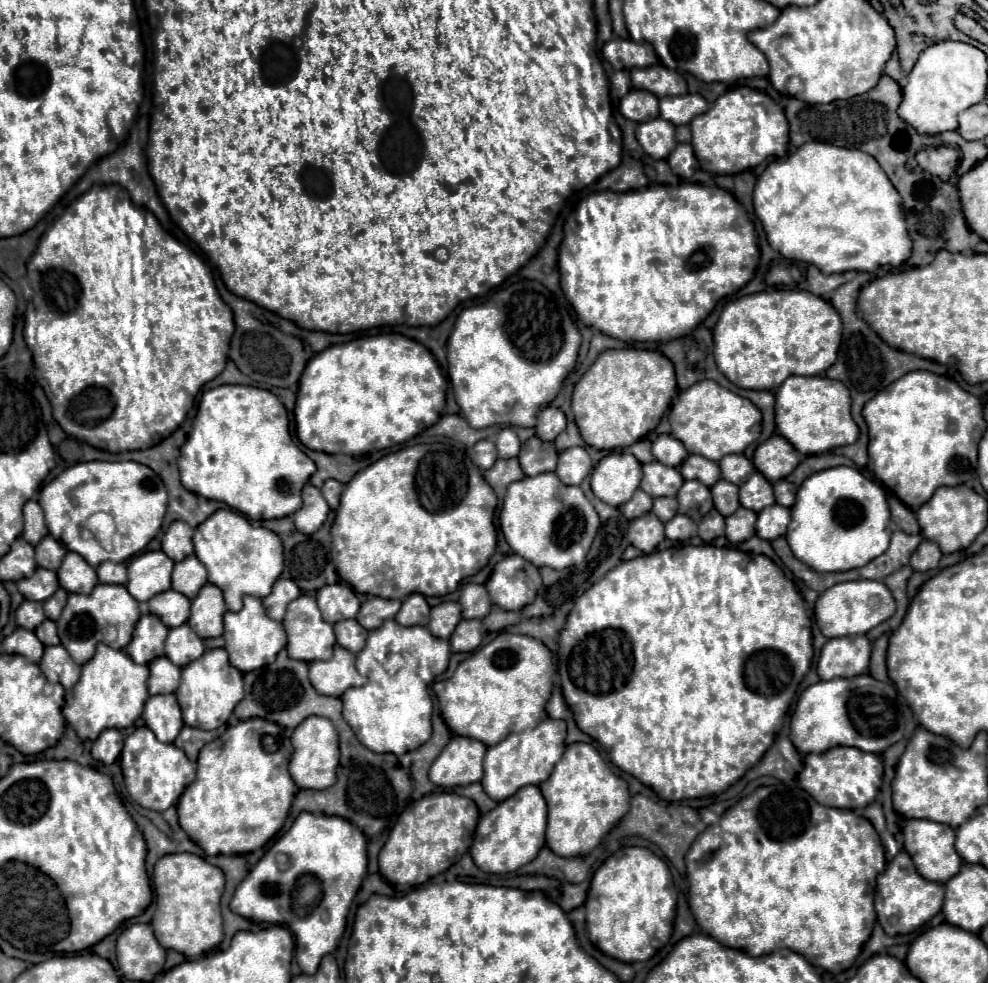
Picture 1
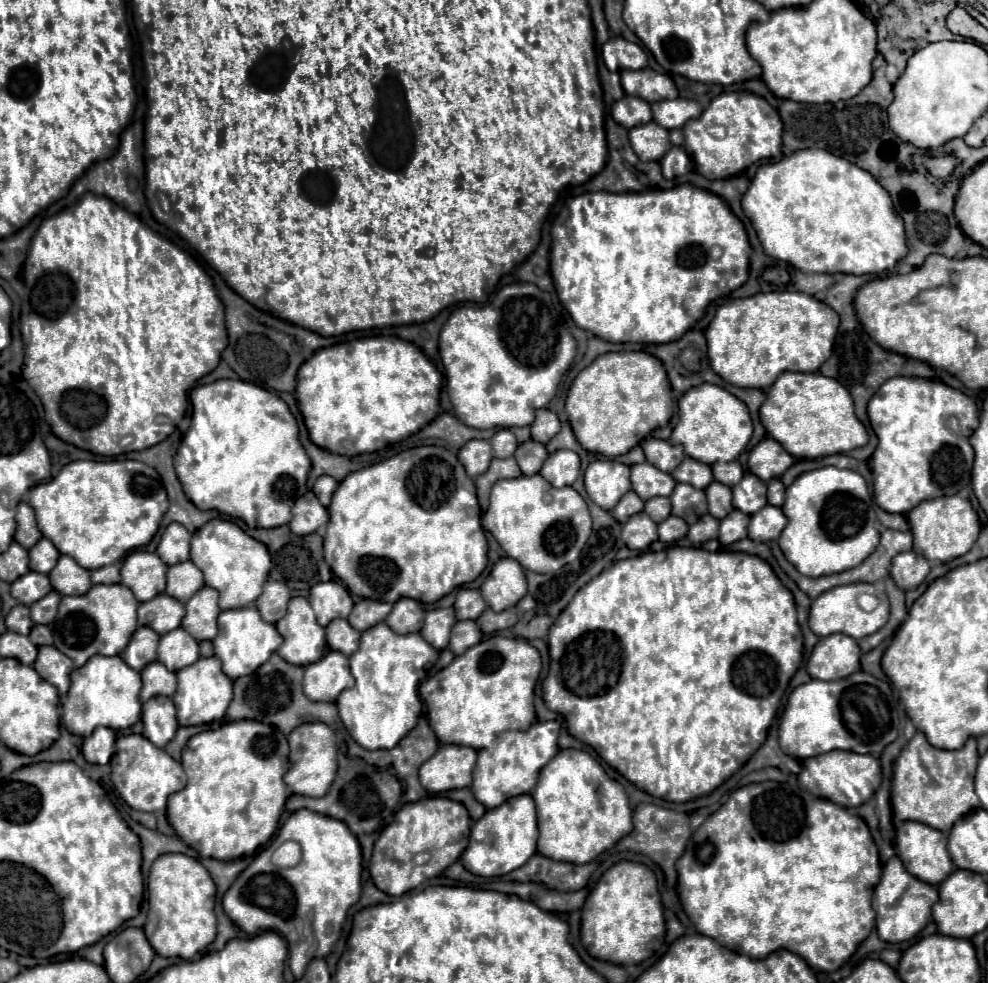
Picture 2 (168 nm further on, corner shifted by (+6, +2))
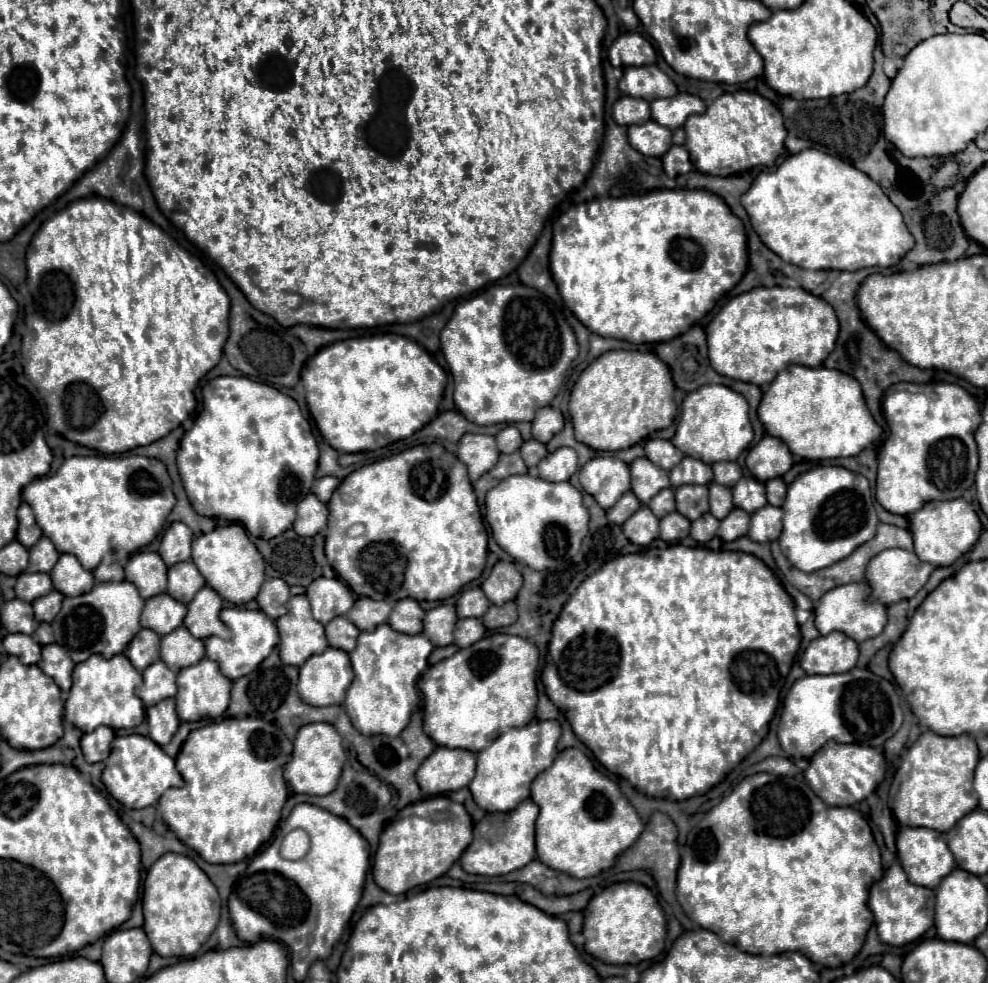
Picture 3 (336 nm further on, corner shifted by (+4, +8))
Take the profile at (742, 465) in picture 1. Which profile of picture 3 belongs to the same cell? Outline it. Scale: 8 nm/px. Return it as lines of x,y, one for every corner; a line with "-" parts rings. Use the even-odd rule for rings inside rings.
716,462
712,464
712,470
714,470
714,482
728,488
732,488
742,476
740,466
736,462

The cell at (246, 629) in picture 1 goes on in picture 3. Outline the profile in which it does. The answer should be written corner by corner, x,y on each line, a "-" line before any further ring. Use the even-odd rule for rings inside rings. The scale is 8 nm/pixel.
224,608
220,612
220,620
230,628
232,638
222,640
222,638
206,638
206,658
212,658
218,662
220,672
230,678
242,678
244,674
250,674
256,670
256,666
274,650
278,644
278,630
274,620
270,620
262,610
246,610
246,608

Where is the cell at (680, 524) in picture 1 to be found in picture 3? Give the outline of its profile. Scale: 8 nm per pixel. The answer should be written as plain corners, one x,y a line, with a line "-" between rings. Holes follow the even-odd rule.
672,512
660,520
660,538
664,542
676,542
686,538
690,532
690,520
678,512

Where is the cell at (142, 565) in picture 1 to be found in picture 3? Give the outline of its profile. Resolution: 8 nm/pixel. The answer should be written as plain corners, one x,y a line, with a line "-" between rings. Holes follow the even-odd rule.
136,552
128,558
126,580
132,582
144,600
166,592
166,566
156,552

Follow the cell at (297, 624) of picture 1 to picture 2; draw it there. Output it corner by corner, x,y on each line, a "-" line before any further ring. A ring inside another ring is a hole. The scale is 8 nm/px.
292,598
288,612
282,620
276,622
278,632
284,636
278,654
296,666
308,666
318,662
328,646
324,638
324,628
316,622
314,610
306,598

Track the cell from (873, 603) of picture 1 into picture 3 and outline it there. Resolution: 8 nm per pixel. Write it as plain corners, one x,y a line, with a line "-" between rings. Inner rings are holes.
856,582
848,586
838,586
836,590
830,590
828,594
824,594
824,598
820,598
820,606
816,606
814,610
818,632
822,636
830,632
844,632
854,642
864,642
868,638
878,636
888,622
886,608
880,606
880,602
872,602
872,606
868,606
868,602
864,602
864,590
868,590
868,586
864,586
862,582

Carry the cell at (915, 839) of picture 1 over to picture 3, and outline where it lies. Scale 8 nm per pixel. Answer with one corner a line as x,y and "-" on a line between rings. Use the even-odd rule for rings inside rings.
902,826
896,838
898,846
898,860
912,884
924,886
924,888
936,888
944,876
948,876
954,868
954,858
952,852
946,846
944,834
928,828
912,828
912,826

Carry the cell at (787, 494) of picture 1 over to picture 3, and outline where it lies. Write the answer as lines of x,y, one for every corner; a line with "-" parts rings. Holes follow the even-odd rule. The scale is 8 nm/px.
774,478
772,482
766,482
766,492
768,492
768,504
782,506
786,498
786,484
782,482
782,478

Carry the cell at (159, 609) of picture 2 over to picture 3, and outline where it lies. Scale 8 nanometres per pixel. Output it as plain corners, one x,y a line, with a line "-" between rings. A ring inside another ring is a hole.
158,594
156,598
146,600
146,606
140,616
140,624
142,628
156,630
156,634
164,636
176,630
178,626
182,626
184,610
186,606
182,602
168,598
168,594

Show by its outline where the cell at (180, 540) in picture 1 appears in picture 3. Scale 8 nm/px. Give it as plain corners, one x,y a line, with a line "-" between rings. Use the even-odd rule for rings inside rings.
174,522
168,526
168,530
164,532
164,538
160,542
160,548
158,548
158,554
162,556
166,566
174,566
178,562
190,560
192,538
194,538
194,534
186,524

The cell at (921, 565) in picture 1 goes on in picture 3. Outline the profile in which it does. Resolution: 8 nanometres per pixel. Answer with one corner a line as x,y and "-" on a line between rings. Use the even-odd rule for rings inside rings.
890,548
882,550
876,554
868,564
866,564
866,584
870,586
870,600
878,600
882,604
894,604
906,598
912,598
930,578
934,566
920,562
914,552
902,550
902,548

